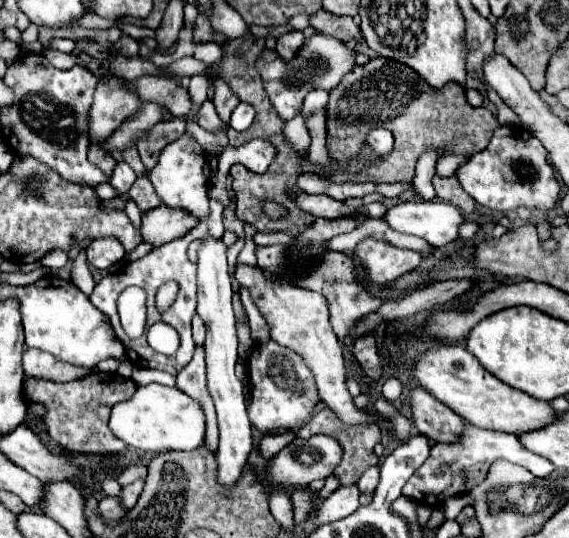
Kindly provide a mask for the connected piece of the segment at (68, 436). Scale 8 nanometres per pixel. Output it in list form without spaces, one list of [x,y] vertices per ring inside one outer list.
[[[97,372],[73,382],[51,382],[31,376],[23,378],[25,400],[45,408],[41,422],[49,438],[53,438],[65,450],[81,454],[117,454],[127,448],[127,444],[109,430],[109,412],[113,404],[129,400],[135,390],[135,382],[131,378],[123,380],[117,372]]]

